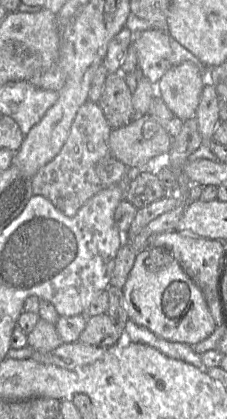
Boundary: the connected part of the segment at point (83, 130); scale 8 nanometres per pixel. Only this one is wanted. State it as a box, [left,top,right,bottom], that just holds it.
[32,100,112,216]

